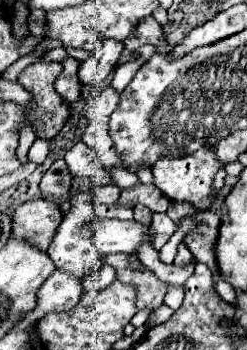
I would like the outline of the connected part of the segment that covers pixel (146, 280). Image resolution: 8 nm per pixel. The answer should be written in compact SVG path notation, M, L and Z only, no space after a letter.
M115 253L115 255L103 255L103 263L111 265L117 271L117 279L123 283L129 283L137 291L137 311L143 309L157 309L163 303L163 297L167 293L167 283L159 281L155 273L149 269L139 269L129 263L129 253Z

